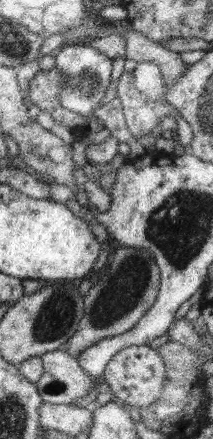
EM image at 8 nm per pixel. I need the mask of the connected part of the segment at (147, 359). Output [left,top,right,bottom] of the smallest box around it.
[101,344,166,407]

